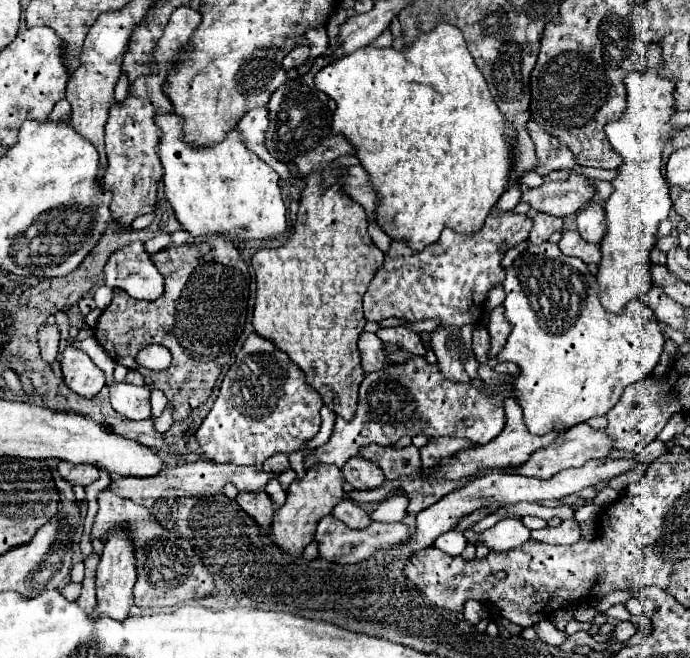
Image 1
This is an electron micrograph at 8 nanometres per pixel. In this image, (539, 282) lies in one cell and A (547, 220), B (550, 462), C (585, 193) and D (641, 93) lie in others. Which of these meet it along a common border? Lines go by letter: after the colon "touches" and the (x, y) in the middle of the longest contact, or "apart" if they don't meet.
A: touches (539, 243)
B: touches (575, 425)
C: apart
D: touches (607, 310)

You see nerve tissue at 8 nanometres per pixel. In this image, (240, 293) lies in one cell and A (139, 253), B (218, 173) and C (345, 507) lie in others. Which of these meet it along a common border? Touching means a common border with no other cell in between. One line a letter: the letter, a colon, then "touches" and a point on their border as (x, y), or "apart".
A: touches (141, 299)
B: touches (228, 237)
C: apart

